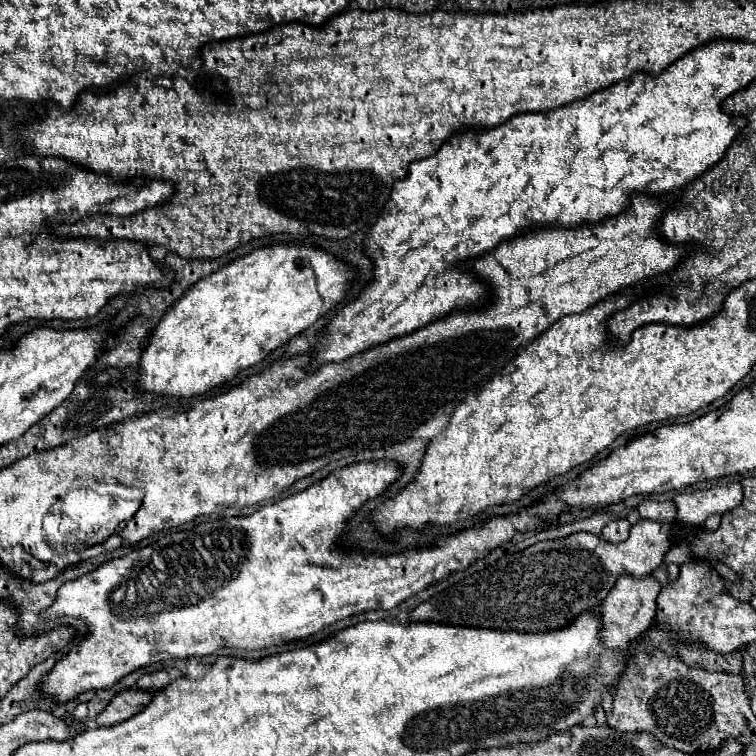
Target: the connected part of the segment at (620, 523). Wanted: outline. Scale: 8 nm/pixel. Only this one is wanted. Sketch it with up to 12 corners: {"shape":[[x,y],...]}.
{"shape":[[627,519],[611,521],[603,527],[601,539],[621,543],[629,537]]}

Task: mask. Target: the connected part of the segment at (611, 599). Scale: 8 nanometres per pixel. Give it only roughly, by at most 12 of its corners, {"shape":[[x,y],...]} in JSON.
{"shape":[[623,573],[601,603],[601,641],[627,647],[653,623],[661,585]]}

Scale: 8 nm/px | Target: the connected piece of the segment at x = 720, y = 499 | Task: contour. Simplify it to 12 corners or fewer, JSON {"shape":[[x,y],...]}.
{"shape":[[741,483],[679,493],[675,521],[701,527],[741,505]]}

